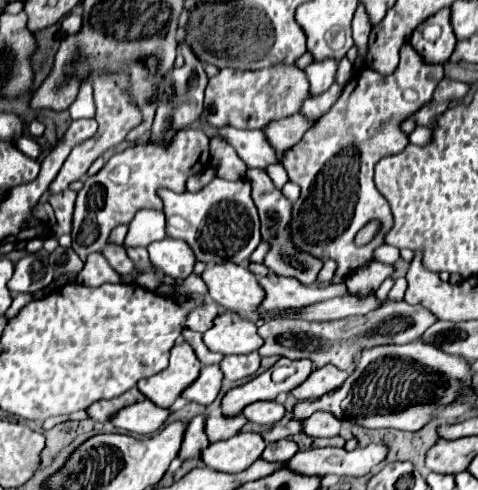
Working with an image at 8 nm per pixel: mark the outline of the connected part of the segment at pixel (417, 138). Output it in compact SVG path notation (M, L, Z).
M416 126L414 132L412 132L408 138L410 138L412 144L420 144L420 146L422 146L422 144L426 144L426 142L430 140L430 134L432 134L430 128L426 128L426 126Z

